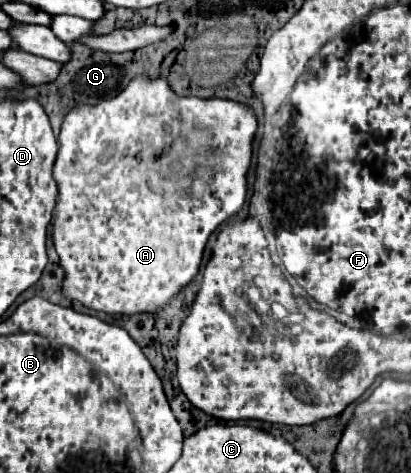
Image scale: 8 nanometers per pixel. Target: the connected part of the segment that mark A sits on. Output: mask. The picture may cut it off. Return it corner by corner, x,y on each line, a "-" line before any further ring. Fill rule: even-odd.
137,77
135,81
131,81
127,85
127,89
121,95
117,95
109,101
103,101
95,107
87,105
83,111
73,111
73,115
69,113
61,125
61,135
57,137
59,150
53,166
53,177
59,185
59,199
57,199
55,217
51,223
53,243
55,243
57,255
61,259
61,267
65,269
63,295
73,301
79,301
85,307
91,307
95,311
123,313
123,315
133,315
133,313
141,313
141,311
155,313
157,307
163,307
169,299
173,299
173,295
177,295
197,275
209,235
225,219
235,215
245,202
246,175
249,163
251,163
251,137
255,135
255,131
257,131
257,119
249,107
229,101
229,99
201,101
195,97
175,97
175,93
169,89
165,79
147,81
147,77

